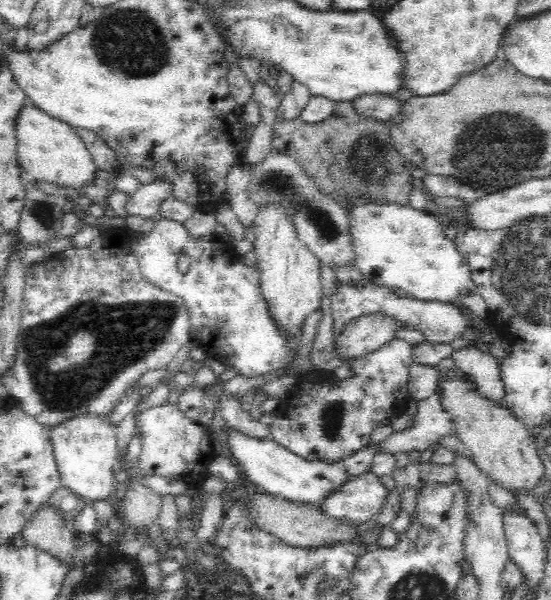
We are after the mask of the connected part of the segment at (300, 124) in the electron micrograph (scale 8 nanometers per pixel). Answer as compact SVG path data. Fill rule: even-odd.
M341 101L335 105L331 117L319 123L310 124L299 118L286 122L275 119L273 129L274 141L271 153L288 155L297 161L318 190L323 195L331 196L346 211L346 215L351 215L351 209L355 207L353 204L355 199L377 205L387 205L387 203L409 205L409 197L413 189L413 175L411 175L413 169L407 167L408 161L396 149L392 127L388 122L361 114L357 112L352 102Z

